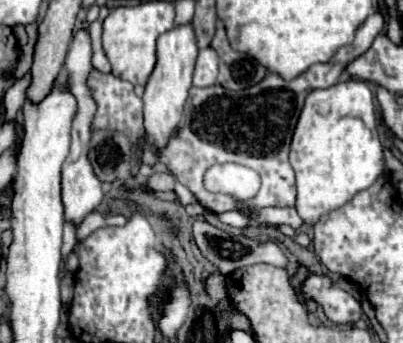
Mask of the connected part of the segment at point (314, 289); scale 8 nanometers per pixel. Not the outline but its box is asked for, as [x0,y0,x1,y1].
[302,273,362,323]

